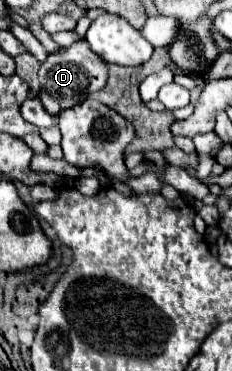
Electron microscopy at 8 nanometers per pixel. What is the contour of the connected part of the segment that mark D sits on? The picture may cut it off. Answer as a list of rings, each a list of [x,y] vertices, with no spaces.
[[[81,40],[81,42],[71,44],[69,48],[61,48],[61,50],[49,54],[47,60],[41,64],[39,100],[41,100],[43,108],[57,120],[59,112],[81,104],[93,92],[101,90],[101,86],[105,86],[105,82],[107,82],[107,64],[97,54],[91,52],[91,48],[87,46],[85,40]]]

